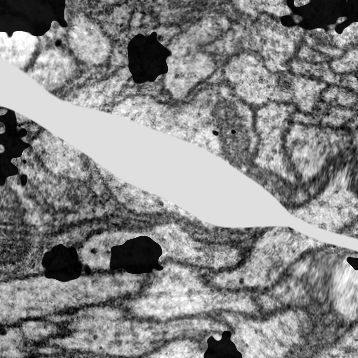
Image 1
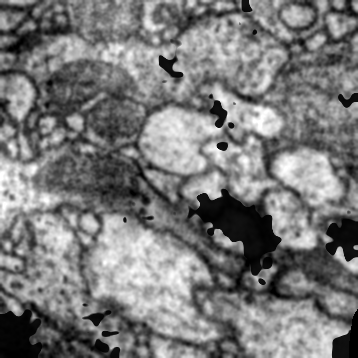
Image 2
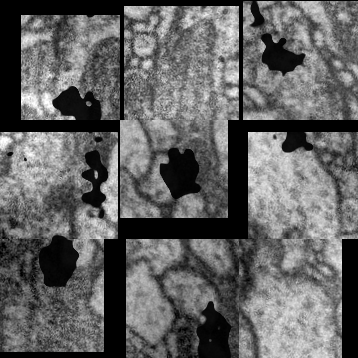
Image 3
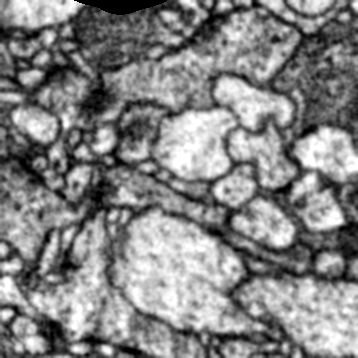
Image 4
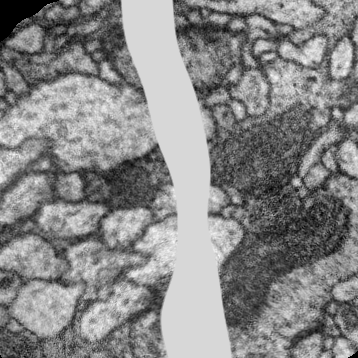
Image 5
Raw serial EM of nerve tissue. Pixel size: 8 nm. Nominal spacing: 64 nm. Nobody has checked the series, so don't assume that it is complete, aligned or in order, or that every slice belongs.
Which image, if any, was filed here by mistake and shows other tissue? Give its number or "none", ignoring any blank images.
1

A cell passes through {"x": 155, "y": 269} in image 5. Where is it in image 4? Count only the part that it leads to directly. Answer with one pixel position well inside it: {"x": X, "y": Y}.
{"x": 191, "y": 146}

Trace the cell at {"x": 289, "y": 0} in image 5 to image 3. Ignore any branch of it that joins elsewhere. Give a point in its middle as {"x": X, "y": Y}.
{"x": 350, "y": 22}

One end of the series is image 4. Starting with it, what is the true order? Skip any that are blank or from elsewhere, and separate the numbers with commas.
4, 2, 3, 5

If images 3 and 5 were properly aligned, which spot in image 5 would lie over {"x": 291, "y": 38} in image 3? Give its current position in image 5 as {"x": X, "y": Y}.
{"x": 251, "y": 41}

